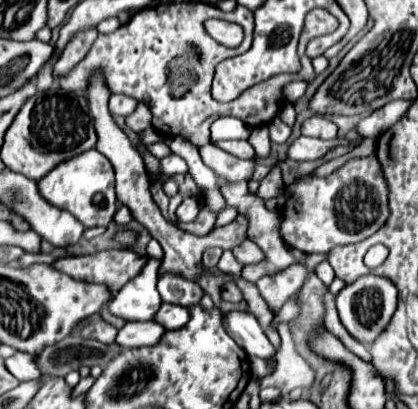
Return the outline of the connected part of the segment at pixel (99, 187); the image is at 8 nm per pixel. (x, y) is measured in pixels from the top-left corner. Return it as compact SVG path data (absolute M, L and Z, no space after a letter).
M97 149L77 155L75 159L67 159L67 163L61 163L59 167L55 167L55 171L47 173L39 181L39 191L43 191L43 197L49 203L55 203L55 207L69 211L77 221L83 223L85 229L91 229L97 225L109 225L117 211L113 167L109 159L103 157Z

